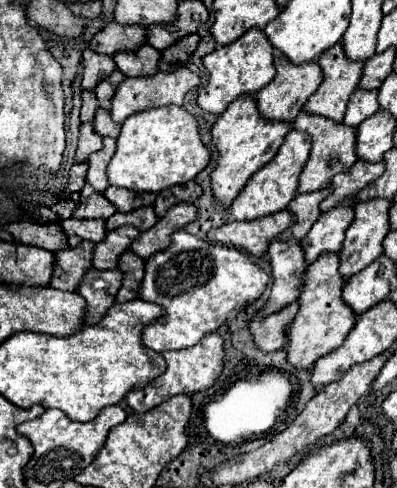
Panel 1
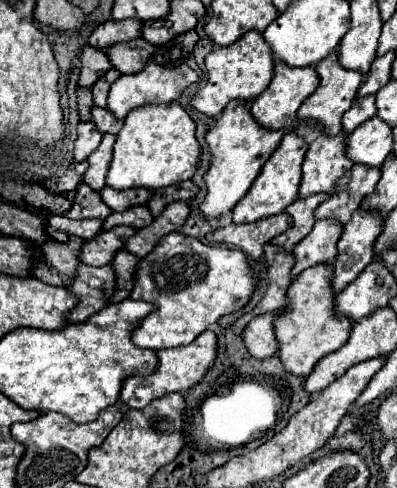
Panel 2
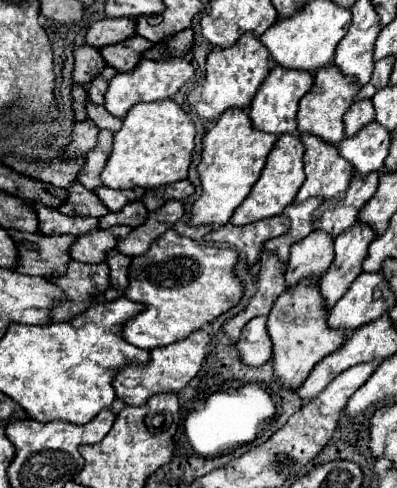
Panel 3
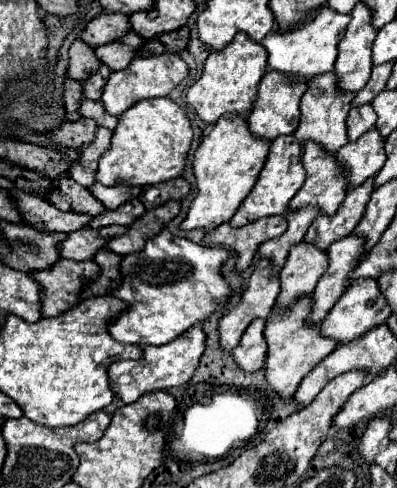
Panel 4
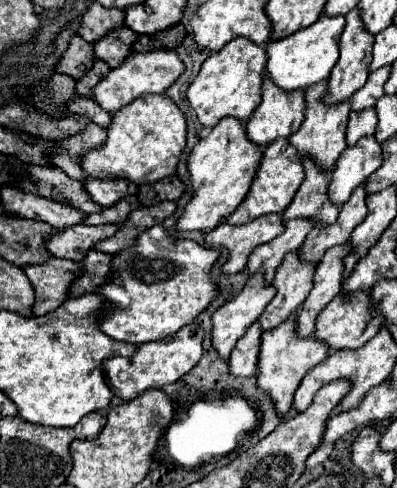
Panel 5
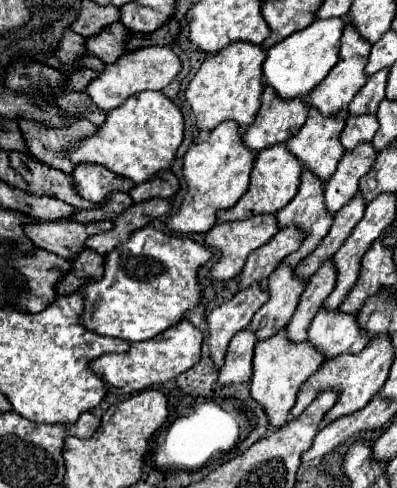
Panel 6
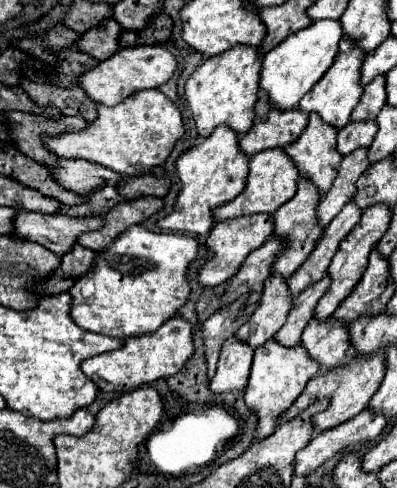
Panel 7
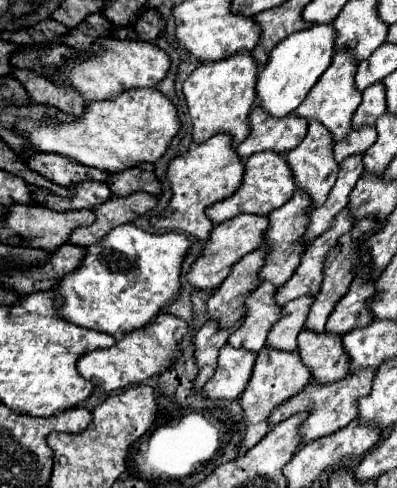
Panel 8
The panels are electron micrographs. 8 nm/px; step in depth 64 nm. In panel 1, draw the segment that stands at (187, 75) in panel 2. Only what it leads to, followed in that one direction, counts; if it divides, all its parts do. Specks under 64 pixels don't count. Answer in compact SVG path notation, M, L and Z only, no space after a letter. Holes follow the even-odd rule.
M186 66L178 68L174 72L158 72L152 78L126 78L118 88L116 94L112 98L112 118L122 124L128 116L140 112L140 110L150 110L150 108L158 108L158 106L182 106L182 100L186 96L186 92L194 86L200 84L200 78L190 72Z

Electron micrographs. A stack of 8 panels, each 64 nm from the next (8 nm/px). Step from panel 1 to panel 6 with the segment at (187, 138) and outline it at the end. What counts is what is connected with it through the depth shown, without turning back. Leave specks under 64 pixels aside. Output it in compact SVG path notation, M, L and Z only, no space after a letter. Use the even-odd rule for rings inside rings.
M140 92L130 96L122 106L106 114L106 122L98 132L82 140L68 152L74 164L100 164L118 176L126 176L140 184L156 176L160 170L170 170L176 150L184 140L182 112L162 92Z

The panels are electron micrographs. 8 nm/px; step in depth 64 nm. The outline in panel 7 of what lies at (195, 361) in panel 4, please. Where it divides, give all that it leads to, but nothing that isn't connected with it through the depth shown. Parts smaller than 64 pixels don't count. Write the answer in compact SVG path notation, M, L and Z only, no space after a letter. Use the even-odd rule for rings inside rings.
M176 316L174 320L168 320L160 330L156 330L148 336L128 338L120 350L104 352L104 354L84 360L82 370L90 380L100 384L100 390L130 392L142 384L150 384L154 380L174 376L178 372L178 368L184 366L184 362L188 362L194 356L192 340L194 340L194 332L192 332L190 322Z

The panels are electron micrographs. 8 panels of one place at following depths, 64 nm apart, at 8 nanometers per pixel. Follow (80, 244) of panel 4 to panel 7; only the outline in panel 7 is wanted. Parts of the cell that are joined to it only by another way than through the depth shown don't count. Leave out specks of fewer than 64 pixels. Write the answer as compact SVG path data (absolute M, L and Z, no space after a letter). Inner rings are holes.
M20 210L14 220L14 236L36 242L62 256L74 248L80 232L90 232L92 228L100 228L100 224L104 224L104 220L98 216L68 218L64 214L38 214Z

